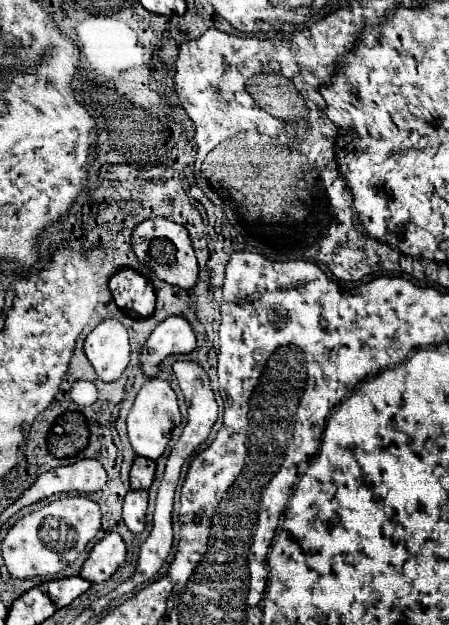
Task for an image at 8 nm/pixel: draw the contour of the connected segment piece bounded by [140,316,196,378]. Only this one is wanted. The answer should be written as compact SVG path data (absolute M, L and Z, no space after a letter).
M170 316L154 328L140 350L140 368L146 378L156 378L162 360L170 354L188 354L196 348L196 336L182 316Z

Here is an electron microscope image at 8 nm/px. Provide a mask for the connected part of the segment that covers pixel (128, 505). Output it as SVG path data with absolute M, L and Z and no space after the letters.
M130 490L124 498L124 522L130 532L140 534L144 530L144 518L146 518L146 506L148 506L148 492L146 490Z

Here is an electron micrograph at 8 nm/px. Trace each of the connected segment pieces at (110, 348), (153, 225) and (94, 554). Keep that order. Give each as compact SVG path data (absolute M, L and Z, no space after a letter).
M114 318L102 320L84 342L84 352L104 382L114 382L130 362L128 332Z
M150 218L140 222L132 232L132 248L138 260L154 270L154 274L180 288L192 288L198 280L198 264L194 256L194 248L188 236L188 230L182 224L176 224L168 218Z
M108 534L104 536L90 552L86 558L80 576L90 582L104 582L108 580L116 568L124 562L126 558L126 546L120 536Z

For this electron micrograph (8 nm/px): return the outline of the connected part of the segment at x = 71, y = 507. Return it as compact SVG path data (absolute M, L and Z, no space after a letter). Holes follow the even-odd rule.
M66 496L22 516L2 542L2 556L14 578L58 574L70 566L100 530L100 508L86 496ZM44 570L44 572L42 572Z

